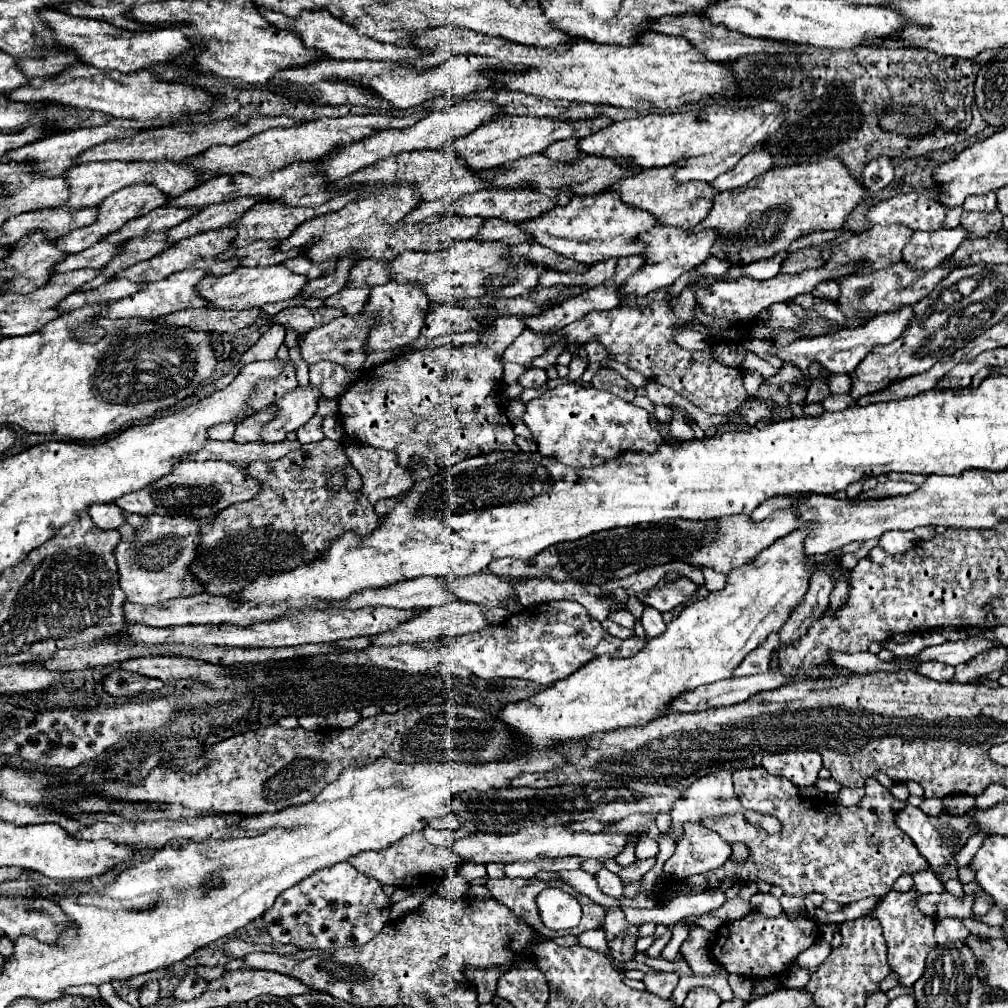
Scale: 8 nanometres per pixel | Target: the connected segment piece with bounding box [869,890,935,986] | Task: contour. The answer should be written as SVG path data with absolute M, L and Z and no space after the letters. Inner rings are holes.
M891 890L887 896L883 896L879 900L879 906L869 914L881 922L883 934L887 940L887 948L889 948L889 966L899 976L901 984L905 984L905 986L913 986L915 980L919 980L919 976L925 968L927 952L931 948L935 948L935 938L933 938L935 924L933 922L919 922L925 918L925 914L921 914L915 908L917 896L919 896L917 890L909 890L905 894Z

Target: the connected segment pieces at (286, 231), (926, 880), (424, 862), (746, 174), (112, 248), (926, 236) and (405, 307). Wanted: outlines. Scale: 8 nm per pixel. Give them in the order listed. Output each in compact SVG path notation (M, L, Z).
M347 192L345 196L339 196L339 198L335 198L335 200L327 202L327 204L321 204L317 208L299 208L299 206L295 208L295 206L287 206L283 200L267 200L267 202L255 204L251 210L247 210L243 214L243 218L239 218L235 222L235 226L237 226L237 238L235 238L235 242L237 242L237 246L245 246L245 244L249 244L253 240L259 240L259 238L263 238L263 240L271 240L271 238L283 240L283 238L291 236L291 232L297 226L301 226L305 220L315 218L315 216L321 216L321 214L329 214L333 210L339 210L347 202L353 202L357 198L359 198L359 192Z
M931 870L917 872L913 876L914 885L922 894L941 893L945 891L945 885L942 884Z
M413 832L413 834L405 836L403 840L391 844L385 850L359 852L357 856L353 856L347 862L355 864L355 868L359 872L379 880L381 884L391 884L391 886L399 886L399 888L417 888L417 886L437 884L437 882L441 882L441 878L455 874L463 860L459 856L455 856L455 852L451 852L449 848L439 848L439 846L429 844L421 832Z
M759 146L759 148L753 148L747 156L743 156L739 160L739 164L727 172L727 174L721 174L717 176L711 186L719 188L719 190L731 190L731 188L739 188L743 184L747 184L749 180L753 180L755 176L767 172L769 168L773 168L773 158L771 158L771 152L767 152L767 148Z
M101 240L99 244L79 252L79 254L69 254L63 262L57 264L55 272L65 272L65 270L77 270L77 268L103 268L115 258L115 252L119 252L123 244L111 244L107 240Z
M963 226L939 228L935 232L915 232L903 248L903 260L911 268L935 268L967 238L969 232Z
M391 280L371 290L369 302L363 310L379 312L381 316L381 324L369 336L367 354L377 350L397 350L397 348L409 346L413 340L419 338L419 332L427 314L427 296L423 296L423 288L419 288L419 284L399 284L399 280Z

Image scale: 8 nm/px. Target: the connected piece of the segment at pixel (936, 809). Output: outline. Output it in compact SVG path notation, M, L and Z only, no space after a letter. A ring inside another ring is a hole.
M925 798L919 808L925 814L941 814L943 812L943 800L941 798Z

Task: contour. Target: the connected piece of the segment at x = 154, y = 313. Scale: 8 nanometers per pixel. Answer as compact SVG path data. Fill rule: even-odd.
M183 270L177 274L171 274L159 282L151 282L147 284L141 292L127 296L123 300L113 302L107 310L101 312L101 316L107 318L133 318L133 316L141 316L141 318L159 318L177 310L185 310L185 308L199 308L199 306L207 306L207 300L203 300L197 292L197 282L203 280L207 276L207 272L203 270Z

